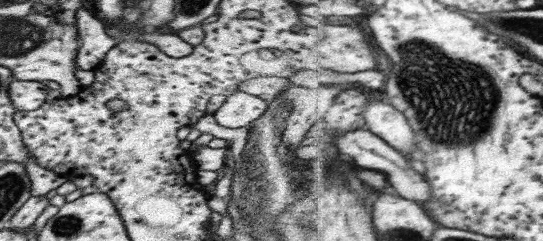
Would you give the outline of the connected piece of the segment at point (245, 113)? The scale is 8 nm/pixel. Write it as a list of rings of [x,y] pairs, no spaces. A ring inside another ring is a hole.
[[[237,90],[225,98],[212,116],[221,127],[243,127],[256,120],[263,113],[267,104],[268,102],[256,95]]]

